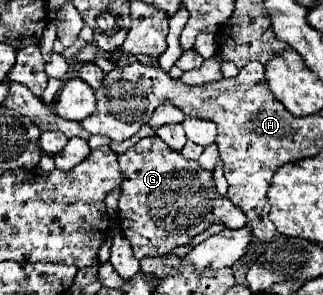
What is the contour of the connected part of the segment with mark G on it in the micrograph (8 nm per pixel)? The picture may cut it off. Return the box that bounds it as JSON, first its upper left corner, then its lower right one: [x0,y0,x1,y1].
[119,135,247,259]

